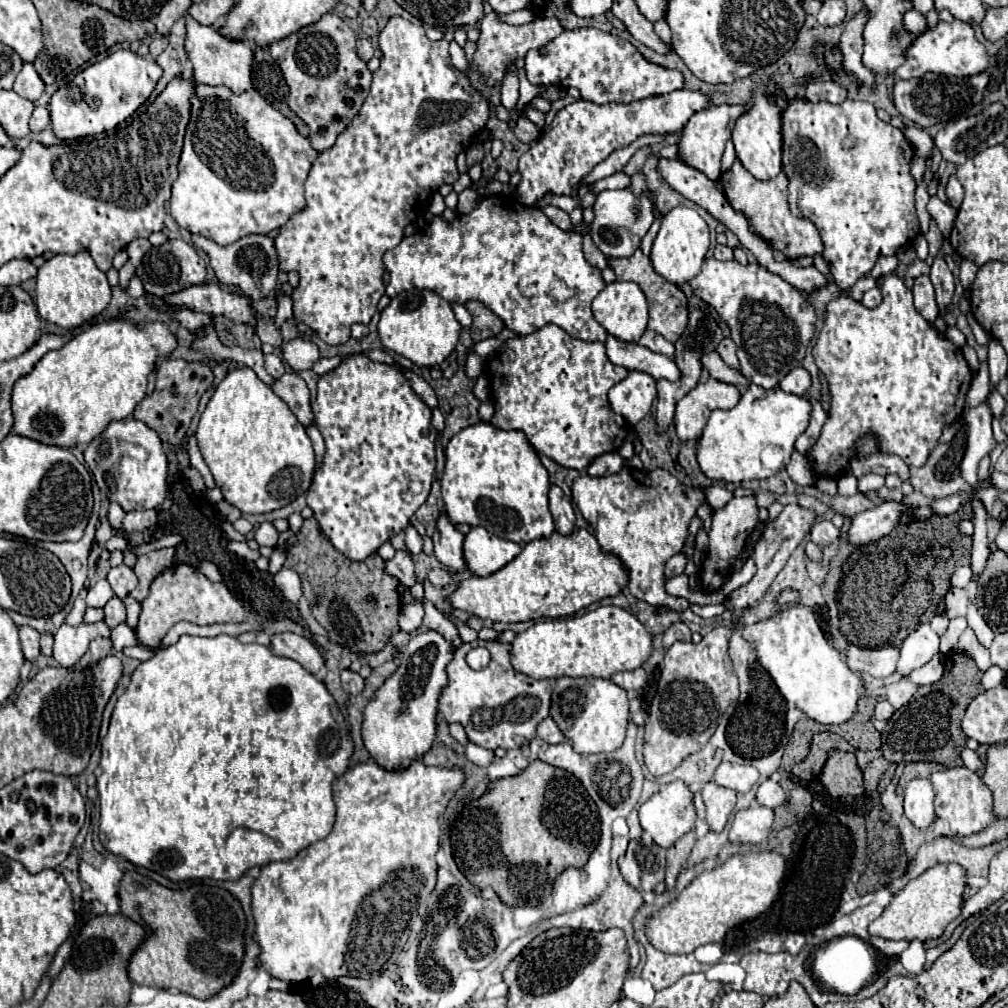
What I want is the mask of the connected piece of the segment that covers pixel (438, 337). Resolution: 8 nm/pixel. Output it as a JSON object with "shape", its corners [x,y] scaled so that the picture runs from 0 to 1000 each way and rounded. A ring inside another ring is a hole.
{"shape":[[[405,287],[393,293],[379,309],[375,320],[375,330],[381,346],[407,356],[415,364],[437,362],[450,348],[456,336],[456,328],[458,322],[450,314],[448,303],[431,289],[423,287]]]}

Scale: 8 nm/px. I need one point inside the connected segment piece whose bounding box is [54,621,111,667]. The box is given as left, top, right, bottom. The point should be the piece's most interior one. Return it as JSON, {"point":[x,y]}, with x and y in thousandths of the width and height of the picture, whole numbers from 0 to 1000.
{"point":[69,638]}

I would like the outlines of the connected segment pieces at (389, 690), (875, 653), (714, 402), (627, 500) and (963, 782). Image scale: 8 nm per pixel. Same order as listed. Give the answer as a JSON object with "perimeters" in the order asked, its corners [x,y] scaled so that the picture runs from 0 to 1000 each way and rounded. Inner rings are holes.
{"perimeters":[[[[433,626],[411,630],[395,654],[393,668],[381,676],[361,701],[361,741],[379,763],[397,765],[427,745],[433,725],[435,693],[444,678],[442,660],[446,658],[448,648],[448,640]]],[[[841,638],[837,648],[837,658],[841,664],[851,668],[863,668],[865,672],[881,672],[889,666],[891,644],[889,642],[857,644]]],[[[702,374],[694,378],[683,392],[679,392],[671,400],[669,422],[671,430],[677,438],[692,436],[696,432],[696,424],[708,406],[724,406],[732,400],[734,388],[712,376]]],[[[619,463],[605,473],[577,471],[567,479],[567,495],[579,515],[587,521],[599,549],[617,557],[623,564],[625,588],[645,600],[661,600],[669,606],[685,602],[680,593],[667,592],[659,586],[659,559],[675,549],[683,531],[683,519],[690,511],[692,501],[698,497],[696,485],[679,483],[663,467],[633,467]]],[[[946,761],[946,763],[933,765],[933,767],[925,767],[923,775],[925,775],[925,781],[929,785],[929,793],[927,793],[929,811],[940,814],[942,824],[946,828],[950,828],[950,830],[966,828],[966,826],[978,822],[986,814],[984,787],[974,777],[970,767],[966,767],[966,765],[958,763],[958,761]]]]}

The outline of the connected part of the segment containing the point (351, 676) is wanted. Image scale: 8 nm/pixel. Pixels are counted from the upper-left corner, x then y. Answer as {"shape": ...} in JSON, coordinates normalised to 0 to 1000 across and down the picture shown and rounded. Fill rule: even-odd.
{"shape":[[[341,664],[339,666],[339,682],[341,682],[343,688],[355,689],[361,684],[361,674],[355,668],[351,668],[347,664]]]}

